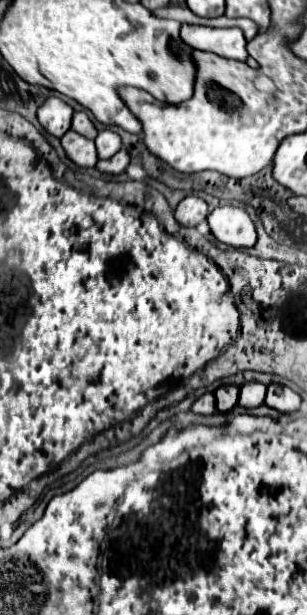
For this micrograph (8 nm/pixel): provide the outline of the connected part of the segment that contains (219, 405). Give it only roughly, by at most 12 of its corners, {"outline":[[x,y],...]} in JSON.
{"outline":[[222,385],[216,397],[216,409],[228,413],[238,401],[238,387]]}

